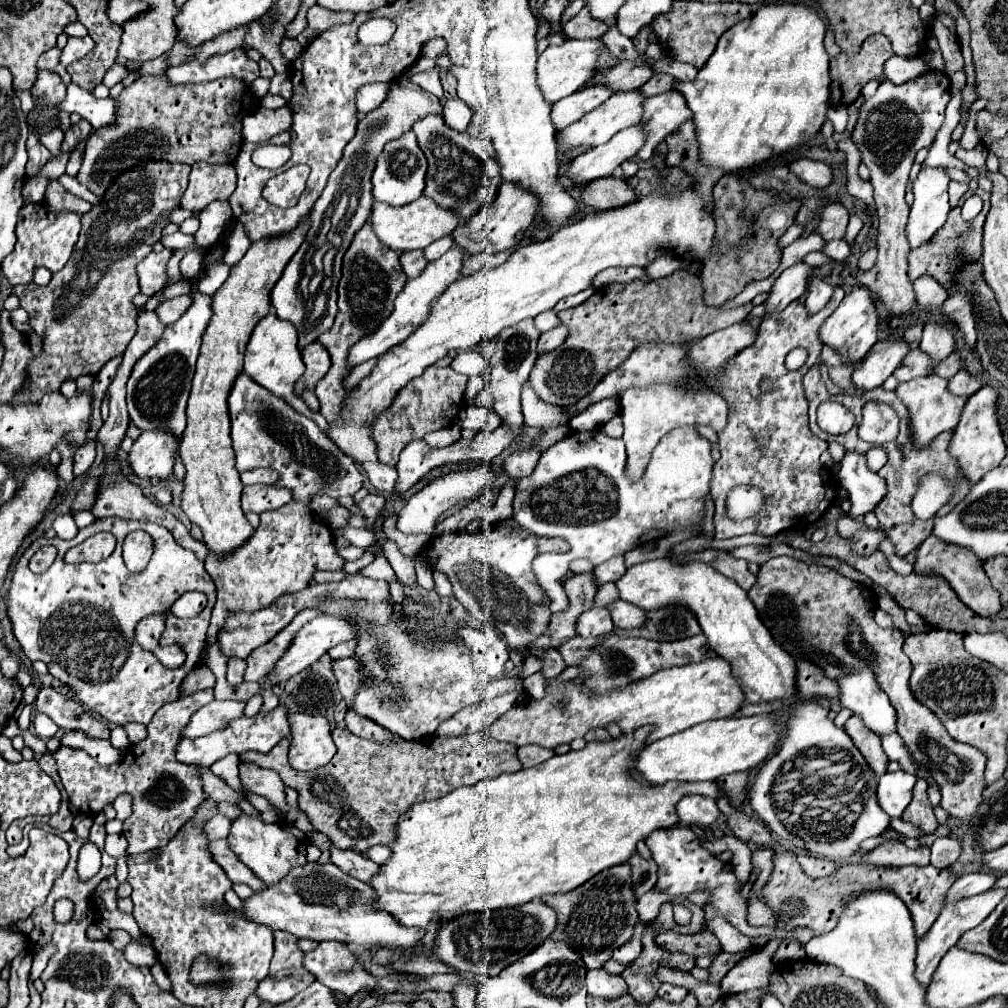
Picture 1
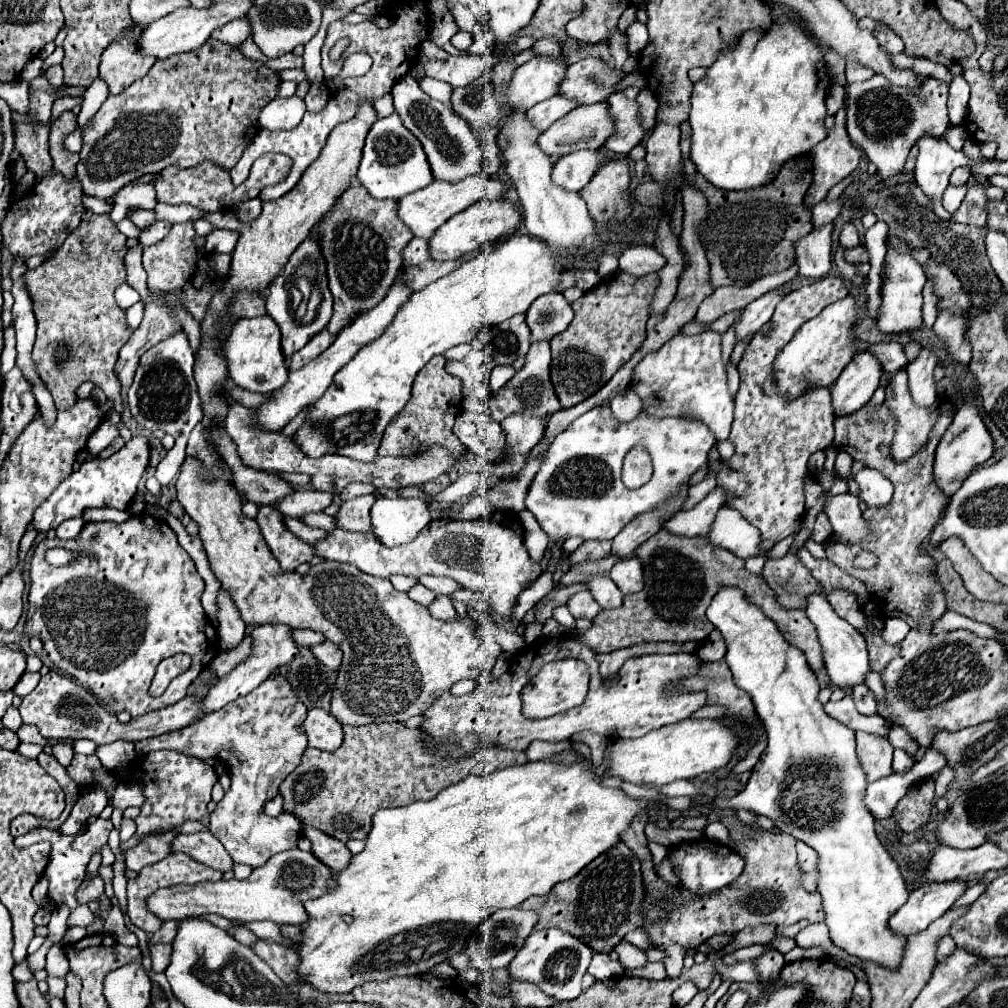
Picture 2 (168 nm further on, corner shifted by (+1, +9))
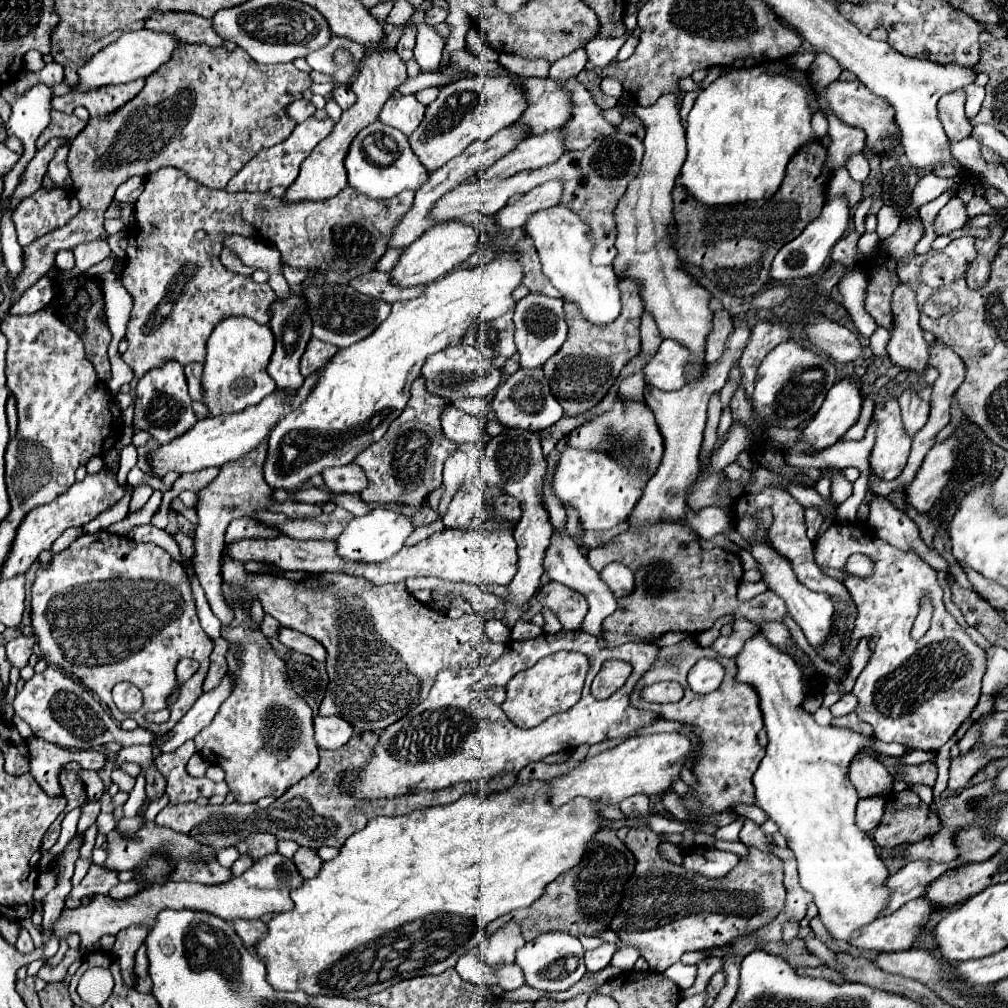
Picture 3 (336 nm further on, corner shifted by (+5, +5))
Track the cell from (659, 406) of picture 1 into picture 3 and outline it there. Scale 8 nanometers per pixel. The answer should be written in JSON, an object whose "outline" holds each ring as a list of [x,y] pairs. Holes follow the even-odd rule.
{"outline":[[[663,340],[659,354],[651,358],[643,370],[645,382],[659,390],[671,392],[687,384],[687,368],[691,366],[691,350],[675,340]]]}

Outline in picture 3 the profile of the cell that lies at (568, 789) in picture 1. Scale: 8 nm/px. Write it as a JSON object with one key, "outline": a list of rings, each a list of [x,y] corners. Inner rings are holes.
{"outline":[[[529,780],[523,784],[513,784],[511,788],[505,788],[503,792],[495,792],[487,798],[481,798],[477,794],[467,794],[447,806],[421,808],[421,810],[415,810],[415,812],[403,814],[403,816],[391,816],[391,818],[379,816],[375,820],[369,820],[369,824],[361,832],[353,834],[345,842],[345,846],[341,848],[337,858],[333,858],[321,866],[321,872],[317,874],[317,878],[305,880],[305,884],[301,888],[291,892],[295,910],[275,914],[271,918],[271,922],[267,924],[269,932],[255,946],[255,952],[261,958],[265,958],[269,984],[275,990],[303,990],[311,996],[317,996],[317,994],[351,996],[353,1000],[363,1000],[369,994],[381,992],[381,990],[397,984],[399,980],[427,976],[427,974],[439,974],[439,972],[445,972],[447,968],[455,966],[457,958],[461,958],[463,954],[467,954],[467,950],[473,950],[475,946],[479,946],[487,940],[487,934],[483,930],[487,928],[489,922],[493,922],[495,918],[499,918],[511,910],[531,906],[543,894],[543,890],[549,882],[553,882],[557,876],[575,868],[575,864],[579,864],[579,860],[583,858],[583,850],[595,838],[595,832],[599,832],[603,828],[601,816],[595,812],[595,804],[591,804],[591,800],[573,798],[571,802],[555,808],[549,802],[547,790],[549,790],[547,782]]]}

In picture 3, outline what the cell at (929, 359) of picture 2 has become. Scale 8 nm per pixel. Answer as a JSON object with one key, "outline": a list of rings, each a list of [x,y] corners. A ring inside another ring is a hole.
{"outline":[[[907,388],[899,396],[899,406],[901,406],[905,430],[913,436],[919,428],[925,426],[929,418],[929,402],[919,398],[919,388]]]}

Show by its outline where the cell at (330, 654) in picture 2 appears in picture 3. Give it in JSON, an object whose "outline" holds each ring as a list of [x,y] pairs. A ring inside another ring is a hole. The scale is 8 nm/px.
{"outline":[[[281,628],[281,630],[279,630],[279,640],[281,640],[287,648],[291,648],[291,650],[295,650],[295,652],[303,652],[303,654],[315,658],[315,660],[321,660],[321,662],[327,660],[327,652],[325,652],[323,644],[319,644],[317,640],[313,640],[313,638],[307,636],[307,634],[301,634],[301,632],[289,630],[289,628]]]}

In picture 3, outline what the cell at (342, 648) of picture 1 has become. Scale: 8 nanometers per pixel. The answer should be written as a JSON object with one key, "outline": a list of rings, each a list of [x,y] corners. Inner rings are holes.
{"outline":[[[265,616],[265,620],[263,620],[263,624],[261,624],[261,632],[265,634],[265,638],[277,638],[277,634],[279,634],[279,624],[277,624],[277,620],[275,618],[271,618],[271,616]]]}

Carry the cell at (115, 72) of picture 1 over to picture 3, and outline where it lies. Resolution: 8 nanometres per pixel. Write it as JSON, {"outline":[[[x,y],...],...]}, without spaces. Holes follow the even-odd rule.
{"outline":[[[61,144],[59,150],[55,152],[55,158],[49,162],[47,176],[55,182],[55,186],[71,190],[71,172],[67,168],[67,152],[69,152],[69,144]]]}

